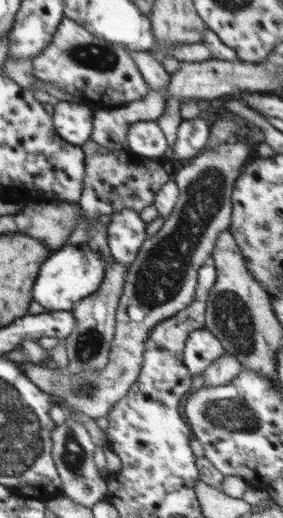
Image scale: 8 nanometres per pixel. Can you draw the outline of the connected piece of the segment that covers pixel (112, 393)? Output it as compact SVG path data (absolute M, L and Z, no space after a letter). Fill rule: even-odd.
M248 125L239 139L203 149L191 164L173 172L171 178L180 190L177 204L156 234L144 240L137 259L128 268L116 310L108 363L103 370L89 370L81 377L81 374L69 374L66 368L58 368L51 362L43 365L29 361L18 363L35 386L53 396L54 403L97 419L107 416L114 404L127 394L142 369L144 346L152 328L182 311L194 299L198 270L211 261L218 234L230 227L235 181L253 146L257 148L264 138L260 128Z

